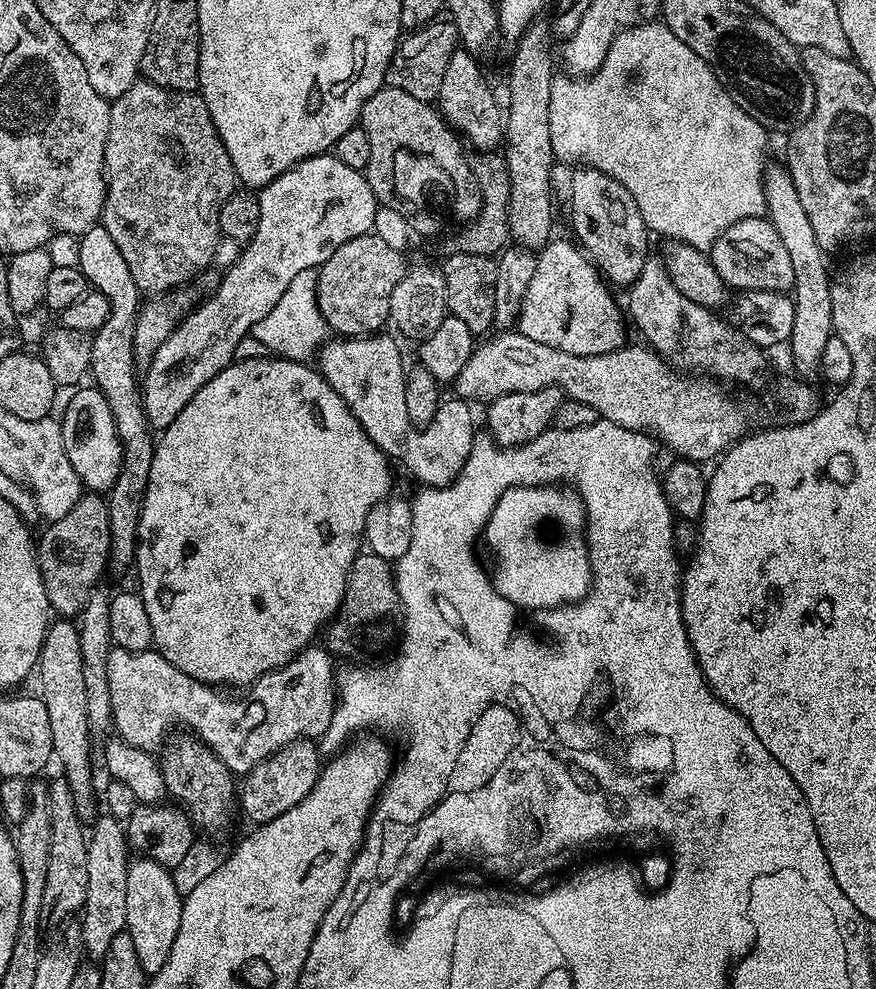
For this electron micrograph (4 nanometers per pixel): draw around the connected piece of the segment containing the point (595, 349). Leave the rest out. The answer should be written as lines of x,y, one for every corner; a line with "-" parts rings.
556,238
539,249
534,266
534,278
530,278
530,287
526,289
526,298
520,307
518,330
526,338
542,342
546,346
554,346
558,350
566,350
566,354
579,356
610,354
625,347
625,313
621,305
620,308
616,305
616,300
612,297
613,289
602,279
596,265
571,239
569,240

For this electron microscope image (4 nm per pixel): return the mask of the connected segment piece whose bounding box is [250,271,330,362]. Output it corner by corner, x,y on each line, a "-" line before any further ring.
315,271
295,275
270,314
259,319
252,328
251,339
256,339
264,347
261,349
265,353
281,360
308,362
319,353
322,345
329,339
328,323
322,318
316,302
316,277

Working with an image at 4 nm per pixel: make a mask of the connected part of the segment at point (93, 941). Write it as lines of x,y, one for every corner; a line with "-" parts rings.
107,814
100,815
95,817
91,825
93,828
87,833
86,902
79,917
79,943
82,948
84,943
83,951
88,951
92,955
89,957
96,962
104,959
106,950
110,950
110,941
118,938
118,934
126,929
126,874
130,859
125,825

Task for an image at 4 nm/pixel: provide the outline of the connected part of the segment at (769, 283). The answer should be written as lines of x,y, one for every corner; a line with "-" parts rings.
755,216
742,222
734,222
714,242
710,259
729,289
753,292
788,292
794,282
794,266
782,246
782,238
767,219

